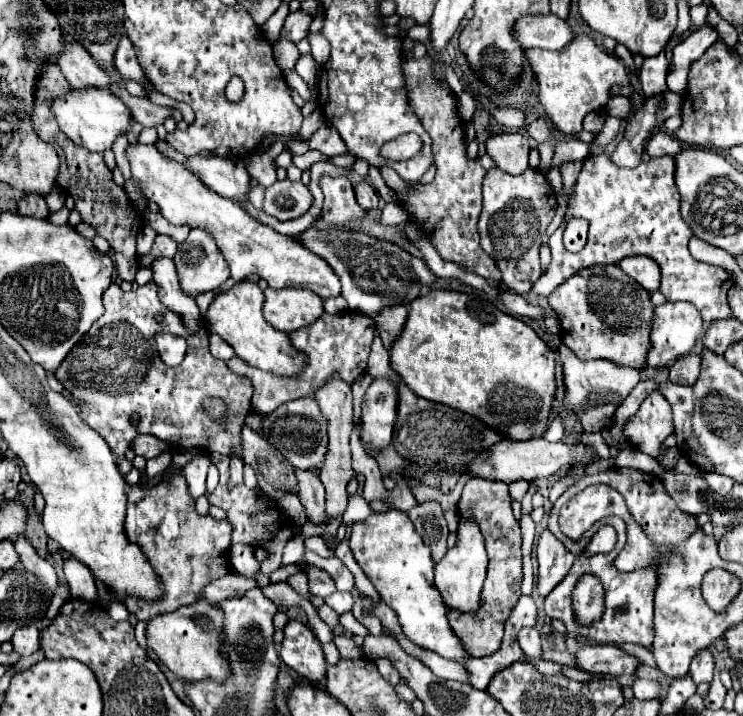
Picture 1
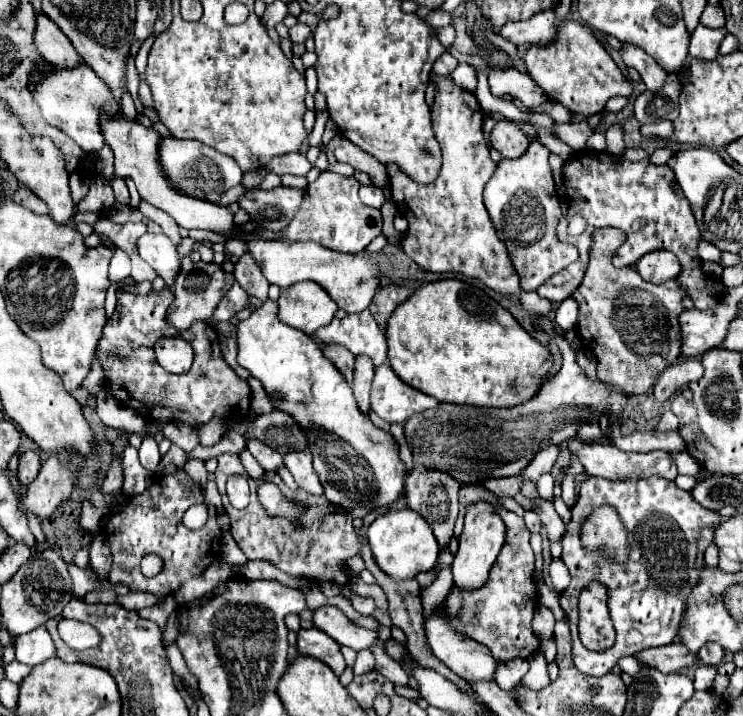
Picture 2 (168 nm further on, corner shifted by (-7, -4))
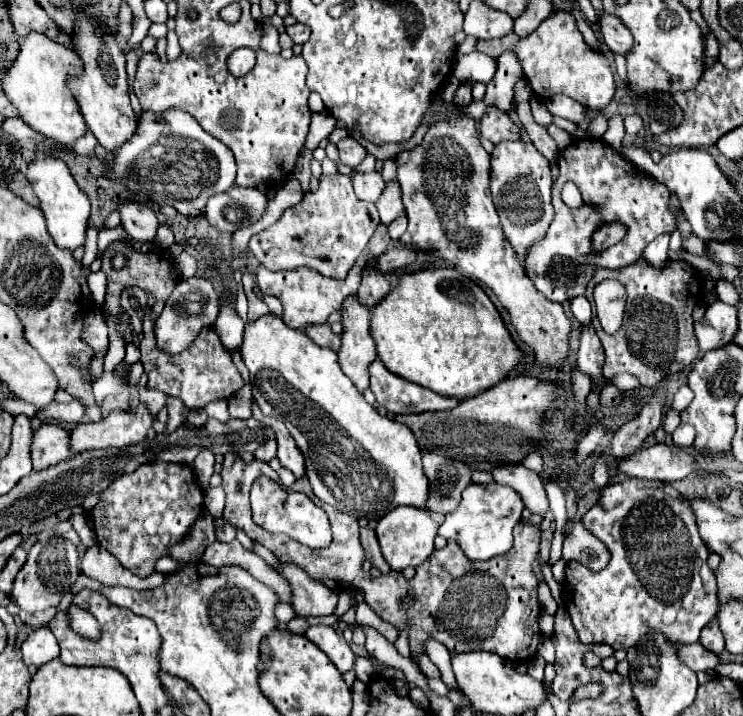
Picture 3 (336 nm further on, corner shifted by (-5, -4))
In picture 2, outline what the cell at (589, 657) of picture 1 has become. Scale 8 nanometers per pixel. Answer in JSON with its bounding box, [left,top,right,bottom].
[635,644,699,672]

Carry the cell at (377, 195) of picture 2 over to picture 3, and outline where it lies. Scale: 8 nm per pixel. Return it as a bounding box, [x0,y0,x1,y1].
[353,172,385,202]

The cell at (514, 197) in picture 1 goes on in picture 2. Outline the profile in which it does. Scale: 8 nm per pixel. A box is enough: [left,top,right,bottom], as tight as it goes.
[483,140,577,290]

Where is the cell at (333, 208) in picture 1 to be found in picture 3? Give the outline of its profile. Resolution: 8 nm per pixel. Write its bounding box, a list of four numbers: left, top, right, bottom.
[249,174,379,278]

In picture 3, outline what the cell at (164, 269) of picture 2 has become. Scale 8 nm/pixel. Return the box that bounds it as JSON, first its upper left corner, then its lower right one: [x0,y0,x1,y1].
[119,202,159,246]

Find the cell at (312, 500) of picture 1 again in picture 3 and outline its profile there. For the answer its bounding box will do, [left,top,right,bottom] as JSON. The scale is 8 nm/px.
[253,404,305,480]

